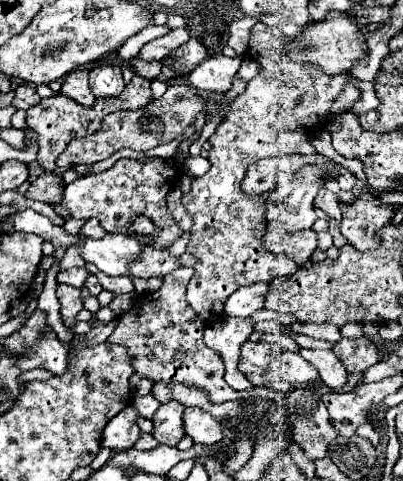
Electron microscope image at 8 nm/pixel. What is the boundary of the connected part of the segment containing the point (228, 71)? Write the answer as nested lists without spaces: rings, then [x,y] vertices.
[[[219,55],[215,59],[205,59],[201,65],[197,65],[191,75],[189,83],[199,91],[217,91],[225,93],[231,89],[233,75],[239,71],[243,55],[231,59],[225,55]]]

